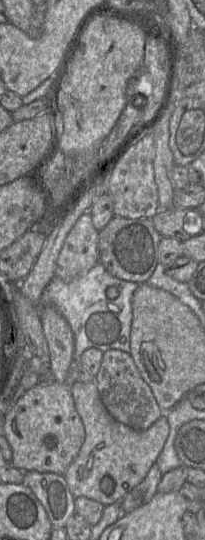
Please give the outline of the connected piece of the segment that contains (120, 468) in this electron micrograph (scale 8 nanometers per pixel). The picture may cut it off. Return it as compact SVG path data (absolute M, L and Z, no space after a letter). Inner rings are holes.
M77 381L71 385L75 408L85 428L85 439L75 460L63 474L73 496L84 496L100 502L104 506L121 502L123 497L140 484L151 466L157 461L169 435L170 427L166 416L161 416L146 430L134 430L116 421L105 408L95 382Z

